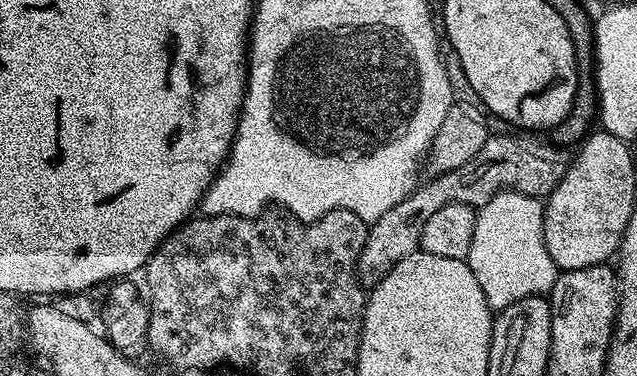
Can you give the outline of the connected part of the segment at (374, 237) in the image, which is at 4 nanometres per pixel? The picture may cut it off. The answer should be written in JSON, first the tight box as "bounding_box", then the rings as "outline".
{"bounding_box":[356,132,571,288],"outline":[[[528,132],[508,133],[512,134],[493,133],[486,140],[486,144],[482,144],[478,156],[474,156],[469,162],[462,164],[462,168],[454,168],[445,174],[437,174],[431,179],[433,182],[428,182],[425,186],[424,183],[417,185],[412,193],[407,194],[394,208],[390,208],[390,212],[386,212],[386,216],[382,216],[378,221],[371,223],[368,239],[362,248],[362,256],[356,265],[356,273],[360,276],[361,286],[371,288],[378,285],[401,260],[406,256],[415,254],[420,249],[420,237],[426,228],[426,220],[430,220],[430,216],[434,216],[434,212],[438,212],[438,208],[446,208],[446,204],[457,202],[479,208],[506,190],[513,190],[519,194],[541,200],[547,199],[548,195],[552,194],[557,184],[568,173],[568,165],[571,162],[569,151],[551,141],[545,140],[543,142],[540,139],[543,137],[533,136]]]}

